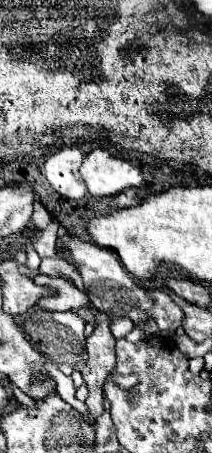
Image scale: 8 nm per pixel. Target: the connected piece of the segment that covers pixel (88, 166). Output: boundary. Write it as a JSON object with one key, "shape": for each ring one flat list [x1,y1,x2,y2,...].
{"shape":[[93,150,87,154,79,172,87,184,87,192,95,198,113,196,125,188,143,184,143,176,137,166,115,158,105,150]]}

